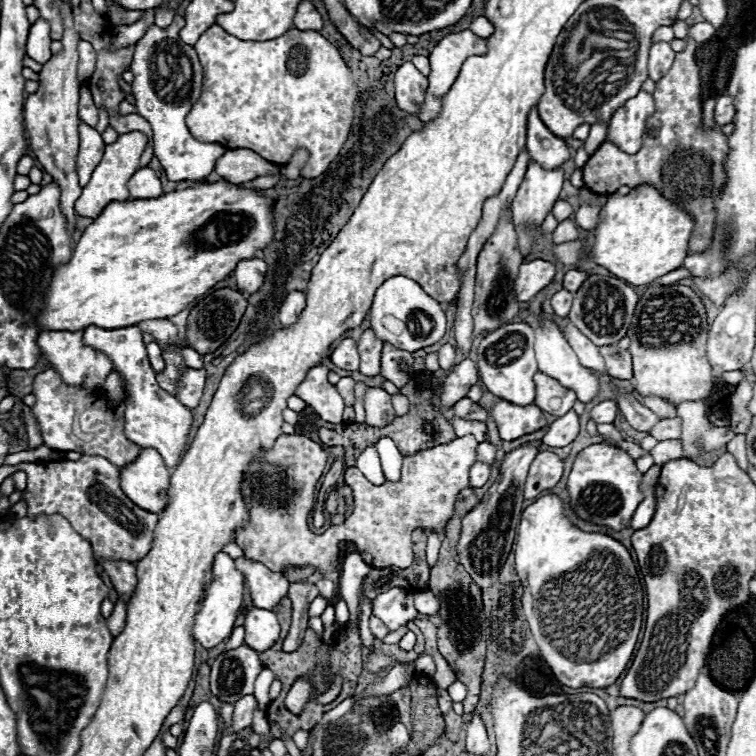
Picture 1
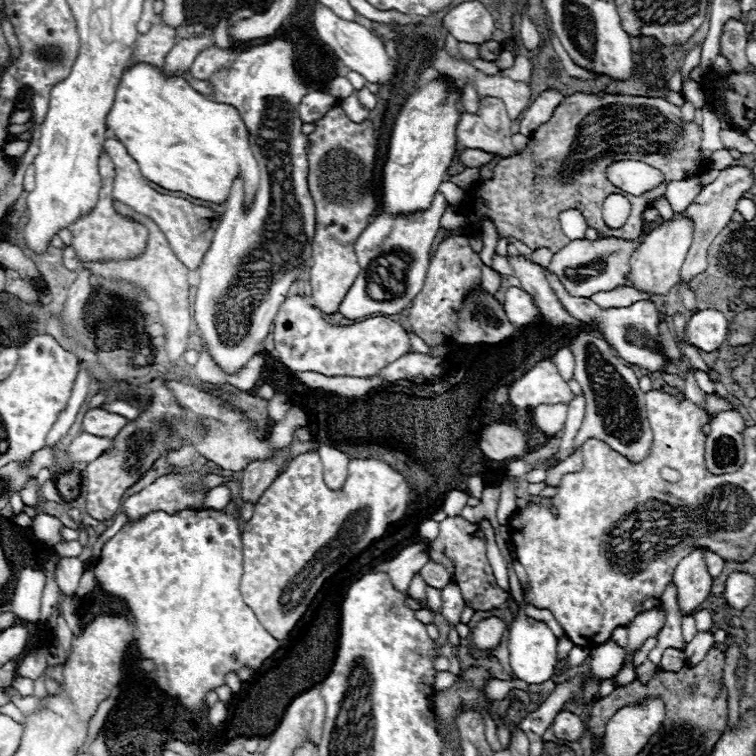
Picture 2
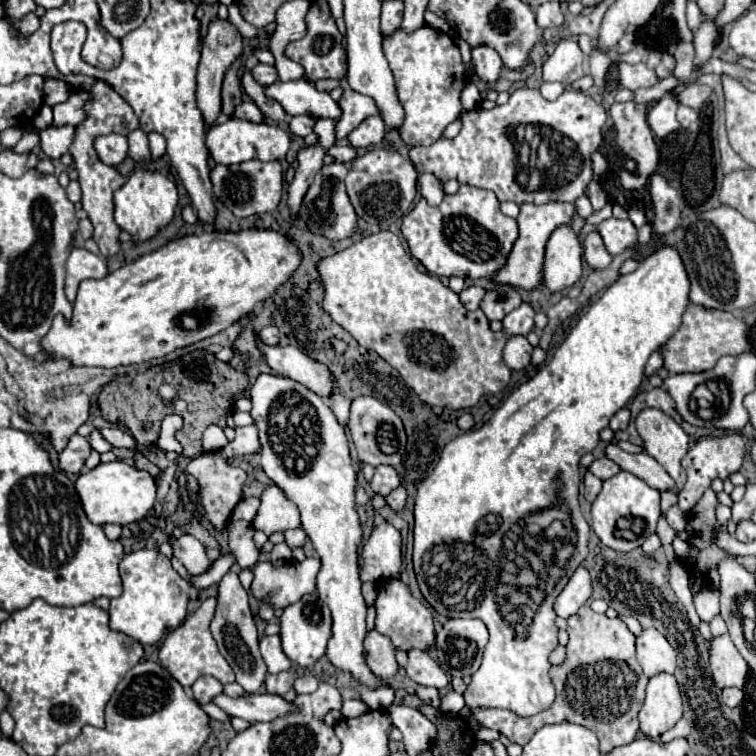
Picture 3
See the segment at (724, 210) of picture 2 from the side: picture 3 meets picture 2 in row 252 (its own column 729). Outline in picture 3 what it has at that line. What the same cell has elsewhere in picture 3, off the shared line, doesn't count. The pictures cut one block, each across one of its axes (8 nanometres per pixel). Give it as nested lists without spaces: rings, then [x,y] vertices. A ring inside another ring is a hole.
[[[724,688],[722,690],[722,700],[724,700],[726,706],[735,708],[742,705],[745,700],[745,693],[740,688]]]

